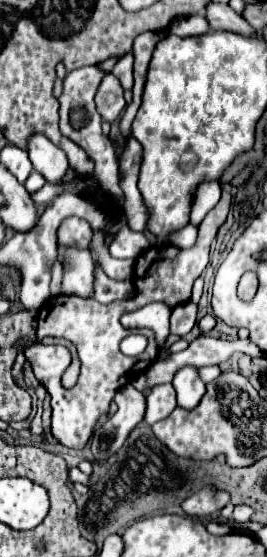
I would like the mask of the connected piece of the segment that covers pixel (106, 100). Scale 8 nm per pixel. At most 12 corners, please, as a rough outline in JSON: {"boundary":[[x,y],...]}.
{"boundary":[[105,76],[95,94],[101,118],[109,124],[125,110],[123,86]]}

